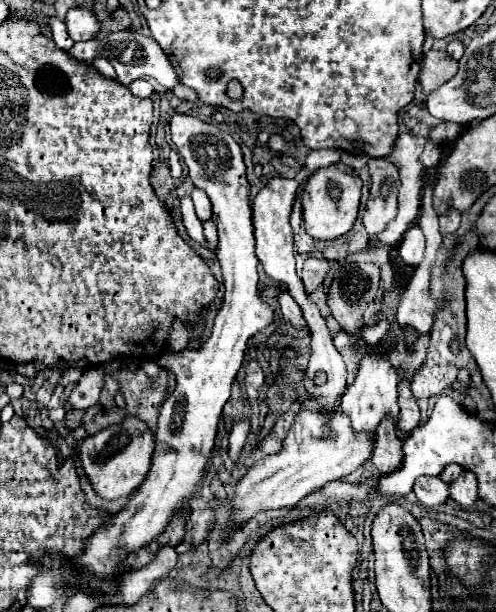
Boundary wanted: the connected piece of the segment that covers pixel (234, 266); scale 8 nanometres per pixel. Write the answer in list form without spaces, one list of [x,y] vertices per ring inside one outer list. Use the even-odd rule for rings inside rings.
[[[180,113],[170,119],[170,135],[188,167],[192,183],[212,201],[212,219],[218,227],[216,255],[222,267],[226,293],[224,305],[216,315],[212,335],[200,349],[184,349],[176,355],[164,351],[162,355],[154,357],[158,365],[174,371],[176,389],[160,407],[150,471],[124,509],[100,525],[94,535],[84,541],[82,553],[70,559],[76,571],[88,571],[98,579],[114,577],[122,569],[124,559],[156,539],[166,529],[174,513],[182,507],[182,503],[192,497],[204,477],[204,467],[210,459],[216,439],[216,425],[222,407],[230,397],[230,385],[242,365],[246,341],[268,327],[274,319],[272,307],[258,297],[258,259],[254,255],[254,227],[248,199],[250,185],[246,181],[246,165],[242,161],[240,145],[226,131]]]

